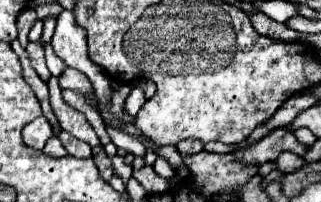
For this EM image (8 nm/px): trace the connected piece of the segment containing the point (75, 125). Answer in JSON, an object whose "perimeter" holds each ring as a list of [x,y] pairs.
{"perimeter":[[[50,79],[48,81],[48,89],[50,89],[50,103],[52,103],[52,109],[54,109],[54,115],[58,117],[60,121],[60,127],[64,131],[68,131],[72,137],[78,137],[82,141],[86,141],[88,145],[100,145],[94,129],[88,125],[88,121],[84,119],[82,113],[74,111],[70,105],[64,103],[62,99],[62,91],[60,91],[60,85],[58,85],[58,79]]]}

